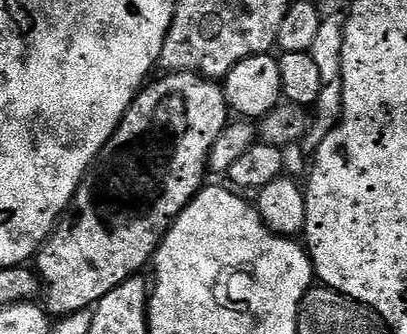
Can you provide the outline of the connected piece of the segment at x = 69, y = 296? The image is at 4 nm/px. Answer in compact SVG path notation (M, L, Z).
M173 71L162 77L156 83L148 82L136 95L93 169L88 171L71 204L55 224L55 230L39 248L37 270L45 284L45 307L52 316L94 308L105 293L140 274L142 267L154 260L175 218L205 186L203 178L209 175L211 150L229 122L227 94L216 80L193 71Z

